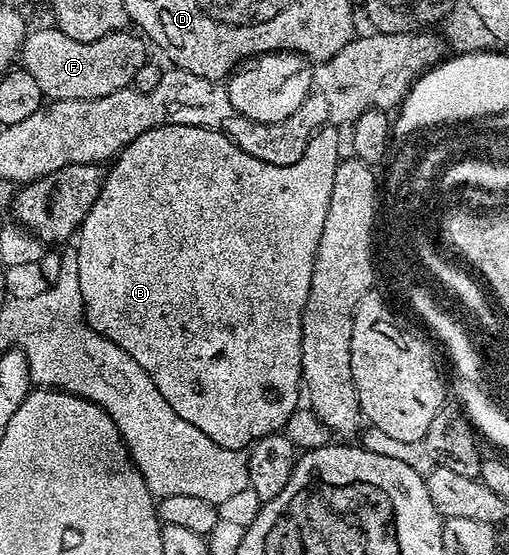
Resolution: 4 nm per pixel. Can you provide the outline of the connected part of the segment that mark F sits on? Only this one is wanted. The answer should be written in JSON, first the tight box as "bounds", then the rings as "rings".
{"bounds":[19,29,147,100],"rings":[[[48,29],[26,33],[19,51],[20,65],[35,76],[46,99],[91,100],[111,96],[111,92],[126,89],[135,72],[147,64],[146,43],[136,33],[118,32],[94,42],[80,42],[71,40],[61,30]]]}

